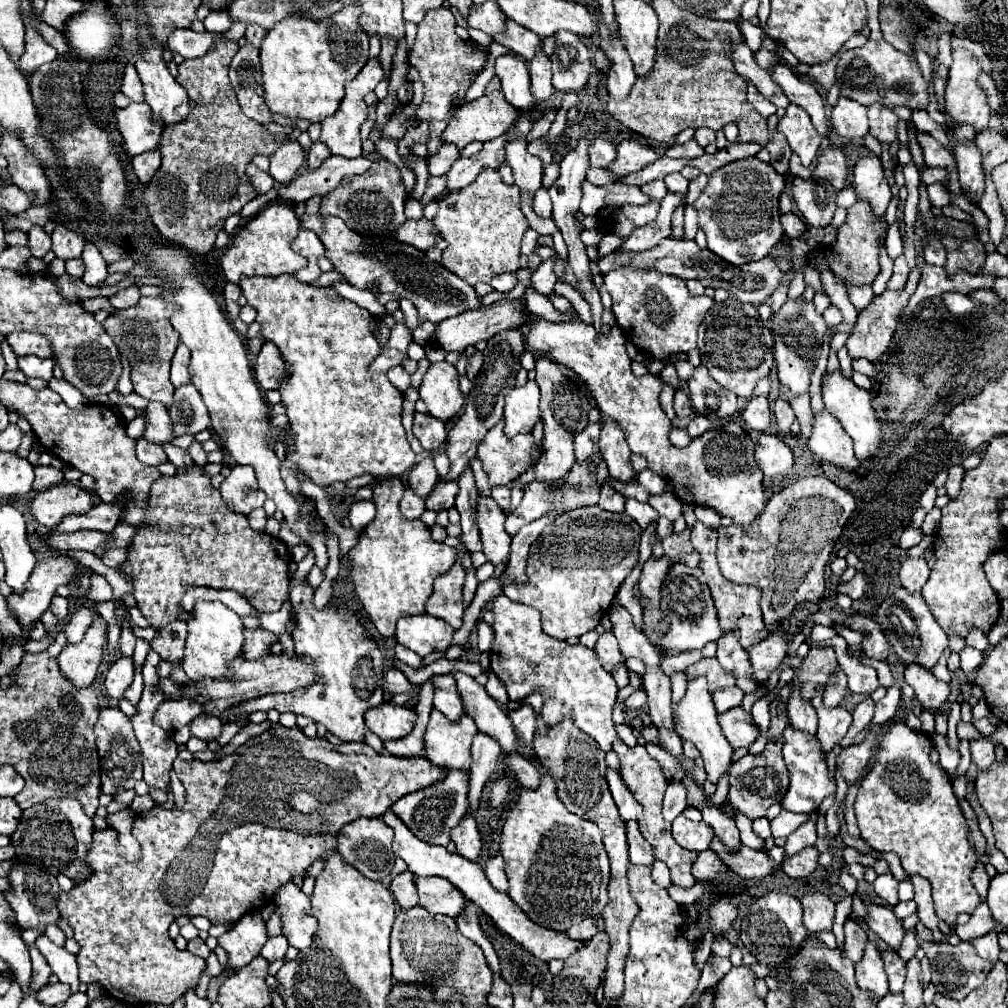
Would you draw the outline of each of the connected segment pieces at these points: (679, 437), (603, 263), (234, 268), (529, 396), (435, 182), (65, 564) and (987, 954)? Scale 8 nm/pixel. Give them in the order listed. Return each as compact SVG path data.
M674 428L670 432L670 442L676 446L676 448L682 448L682 446L688 446L690 444L690 436L684 428Z
M664 238L658 246L644 250L644 252L610 252L608 256L598 260L600 274L606 276L616 266L632 266L632 268L656 268L658 272L680 276L682 280L700 280L704 286L712 288L726 288L734 298L740 302L750 302L754 306L762 304L772 292L778 288L782 270L774 264L772 258L764 258L760 262L752 262L746 266L732 266L726 260L720 260L716 254L712 254L708 248L700 248L694 240L676 240L676 238Z
M270 204L264 210L258 212L256 218L248 220L234 236L224 250L220 264L226 274L226 278L232 284L240 282L240 276L280 276L280 274L296 274L300 268L304 268L306 258L296 254L290 244L298 236L300 224L294 214L294 210L286 204Z
M532 380L522 388L510 390L504 406L504 420L506 420L504 434L508 438L514 438L516 434L528 434L534 430L534 426L542 416L538 400L540 400L540 392L536 382Z
M436 176L436 178L428 178L428 186L426 186L426 194L420 200L422 204L428 204L430 200L434 200L442 190L446 188L446 176Z
M66 556L36 562L34 572L26 582L26 592L20 596L10 594L6 598L20 616L20 626L28 632L30 624L40 620L44 610L48 610L52 596L56 596L56 588L74 582L80 572L80 564Z
M988 932L984 936L978 936L972 940L972 946L976 948L976 952L984 958L984 960L990 960L990 962L996 962L998 960L998 952L1000 952L1000 946L998 946L998 934L996 932Z

